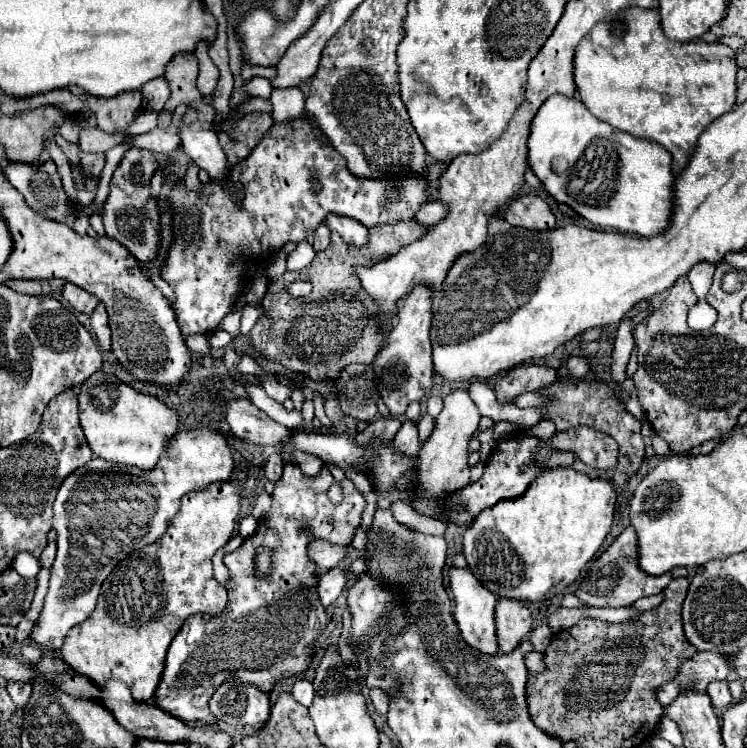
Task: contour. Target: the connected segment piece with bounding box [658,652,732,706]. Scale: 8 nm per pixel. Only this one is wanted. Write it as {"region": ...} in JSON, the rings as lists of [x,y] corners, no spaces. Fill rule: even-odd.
{"region":[[[698,652],[682,662],[678,674],[670,682],[660,686],[658,700],[660,704],[668,706],[684,690],[706,690],[710,682],[726,680],[730,670],[728,656],[716,652]]]}

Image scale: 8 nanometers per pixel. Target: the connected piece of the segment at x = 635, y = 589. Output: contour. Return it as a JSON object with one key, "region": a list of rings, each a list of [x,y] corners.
{"region":[[[628,526],[602,554],[600,558],[590,566],[590,574],[586,580],[586,588],[578,588],[574,594],[586,602],[588,606],[612,606],[612,608],[620,608],[620,606],[630,606],[634,600],[642,598],[642,596],[652,596],[652,594],[660,594],[666,584],[672,580],[672,574],[662,574],[660,578],[652,578],[650,574],[646,574],[644,570],[640,570],[638,566],[638,538],[636,538],[636,530],[632,526]]]}

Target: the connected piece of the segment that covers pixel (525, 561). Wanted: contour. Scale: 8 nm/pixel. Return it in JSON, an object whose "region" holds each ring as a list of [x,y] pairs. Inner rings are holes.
{"region":[[[550,468],[528,486],[520,498],[498,502],[484,510],[476,522],[464,532],[464,556],[472,574],[492,594],[510,600],[546,600],[552,594],[558,596],[568,588],[582,572],[586,562],[598,552],[614,520],[616,490],[608,480],[588,478],[572,468]]]}

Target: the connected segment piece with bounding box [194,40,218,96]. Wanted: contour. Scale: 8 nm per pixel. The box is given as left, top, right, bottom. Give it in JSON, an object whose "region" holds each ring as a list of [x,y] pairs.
{"region":[[[204,40],[198,42],[196,46],[196,52],[198,56],[198,62],[200,62],[200,76],[198,76],[198,90],[202,96],[206,94],[212,94],[214,92],[214,86],[218,82],[218,68],[214,66],[214,62],[210,60],[208,56],[208,46]]]}

